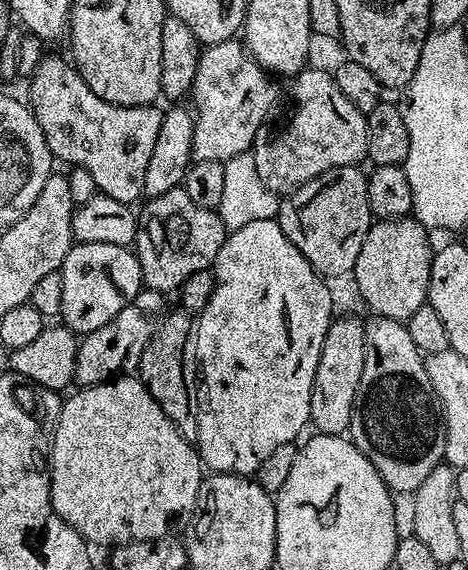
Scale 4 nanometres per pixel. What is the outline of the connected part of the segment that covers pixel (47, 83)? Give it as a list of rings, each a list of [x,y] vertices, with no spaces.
[[[49,56],[42,57],[40,64],[35,68],[35,72],[33,73],[32,78],[28,79],[27,86],[29,86],[29,98],[27,97],[27,105],[30,110],[32,110],[33,115],[37,117],[39,120],[39,128],[43,128],[43,136],[47,140],[47,148],[50,150],[50,152],[53,153],[54,159],[60,160],[61,158],[65,162],[73,162],[71,163],[74,167],[81,167],[83,169],[86,169],[87,172],[91,174],[91,177],[93,180],[95,180],[95,184],[97,185],[98,191],[100,193],[105,194],[110,198],[111,200],[119,200],[120,202],[127,202],[130,204],[136,203],[136,198],[139,199],[144,195],[145,192],[145,177],[147,176],[147,164],[149,161],[151,161],[151,152],[155,152],[155,140],[159,137],[159,128],[161,127],[161,116],[162,111],[158,109],[156,105],[152,106],[116,106],[115,104],[111,104],[107,100],[103,100],[99,96],[95,96],[95,92],[91,92],[91,88],[88,86],[88,84],[85,83],[83,80],[83,76],[81,73],[77,70],[76,66],[73,65],[72,61],[66,60],[65,62],[61,58],[49,58]]]

